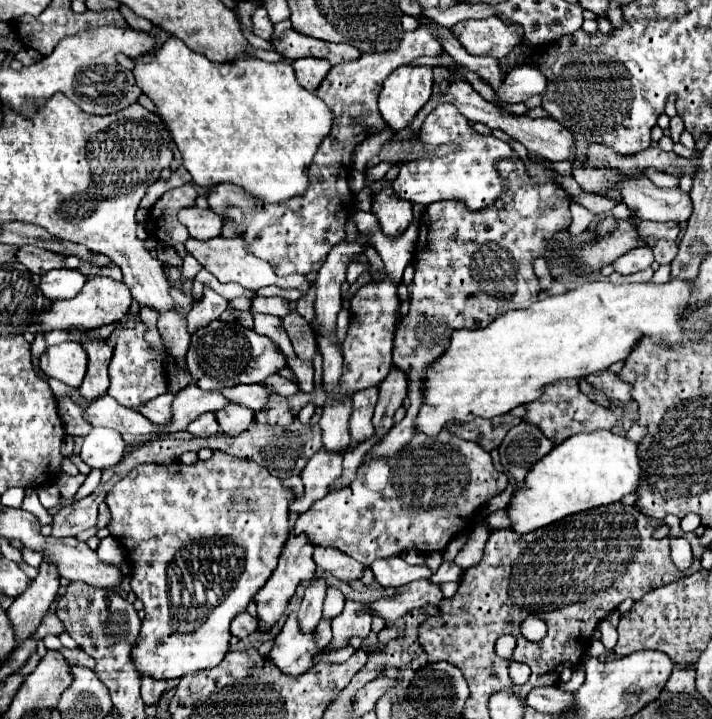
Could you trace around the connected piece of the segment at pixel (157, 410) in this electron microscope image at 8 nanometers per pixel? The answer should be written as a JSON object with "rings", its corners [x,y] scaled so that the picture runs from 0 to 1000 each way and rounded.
{"rings":[[[235,545],[235,548],[229,548],[229,551],[221,551],[215,559],[204,562],[195,573],[198,573],[204,581],[212,581],[212,587],[221,587],[221,590],[237,587],[237,581],[240,581],[237,551],[243,551],[243,548]]]}

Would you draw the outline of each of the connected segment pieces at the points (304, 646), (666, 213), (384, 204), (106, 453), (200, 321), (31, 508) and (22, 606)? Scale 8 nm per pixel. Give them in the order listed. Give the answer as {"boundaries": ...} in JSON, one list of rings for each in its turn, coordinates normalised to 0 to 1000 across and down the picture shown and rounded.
{"boundaries":[[[[406,854],[397,876],[389,882],[386,896],[378,907],[378,915],[392,926],[395,935],[409,937],[409,940],[420,940],[426,935],[431,935],[440,921],[437,912],[451,907],[437,882],[426,882],[417,871],[417,854]]],[[[897,245],[897,248],[875,248],[867,253],[867,261],[872,267],[875,281],[881,284],[883,292],[892,292],[892,300],[897,306],[923,306],[923,309],[962,309],[971,300],[971,275],[968,270],[956,267],[954,261],[926,261],[920,259],[912,248]]],[[[541,253],[538,264],[524,273],[521,295],[529,300],[535,320],[544,328],[563,325],[580,306],[580,284],[574,278],[563,278],[549,253]]],[[[131,595],[119,609],[114,620],[114,640],[128,651],[153,651],[162,648],[176,626],[176,615],[164,598],[156,595]]],[[[288,395],[288,403],[285,403],[285,414],[279,420],[271,423],[268,434],[263,437],[263,448],[265,448],[265,462],[271,465],[277,456],[282,453],[291,453],[294,448],[305,445],[313,431],[319,428],[319,417],[313,412],[308,412],[294,395]]],[[[48,679],[35,680],[35,691],[29,707],[52,718],[58,730],[72,729],[74,725],[74,719],[67,713],[67,709],[58,702]]],[[[58,782],[55,801],[41,812],[41,818],[15,840],[10,857],[21,879],[21,898],[29,898],[58,868],[72,837],[80,829],[83,798],[74,782]]]]}

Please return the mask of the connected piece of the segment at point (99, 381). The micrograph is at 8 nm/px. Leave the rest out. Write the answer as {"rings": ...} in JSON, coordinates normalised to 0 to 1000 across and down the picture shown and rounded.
{"rings":[[[119,470],[114,481],[125,495],[125,506],[119,529],[111,537],[111,548],[122,559],[131,559],[131,554],[142,554],[142,548],[147,548],[153,540],[153,503],[159,495],[159,481],[150,478],[150,473],[145,470]]]}

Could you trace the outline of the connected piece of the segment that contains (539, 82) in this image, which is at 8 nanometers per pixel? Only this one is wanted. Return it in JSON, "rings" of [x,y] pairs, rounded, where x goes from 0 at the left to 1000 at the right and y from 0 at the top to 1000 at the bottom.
{"rings":[[[737,86],[732,92],[723,92],[706,120],[698,125],[698,134],[701,139],[706,142],[737,142],[743,139],[746,134],[754,134],[754,131],[763,131],[768,122],[768,108],[760,103],[760,95]]]}

